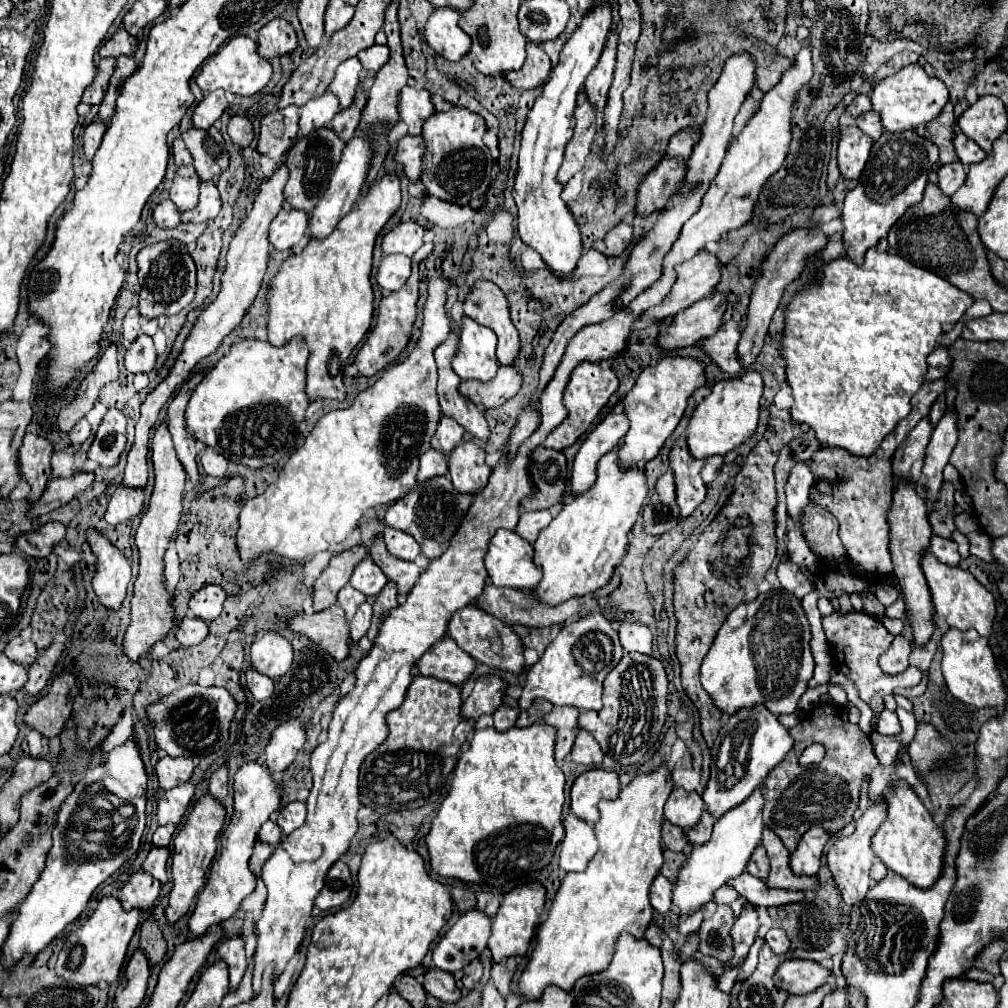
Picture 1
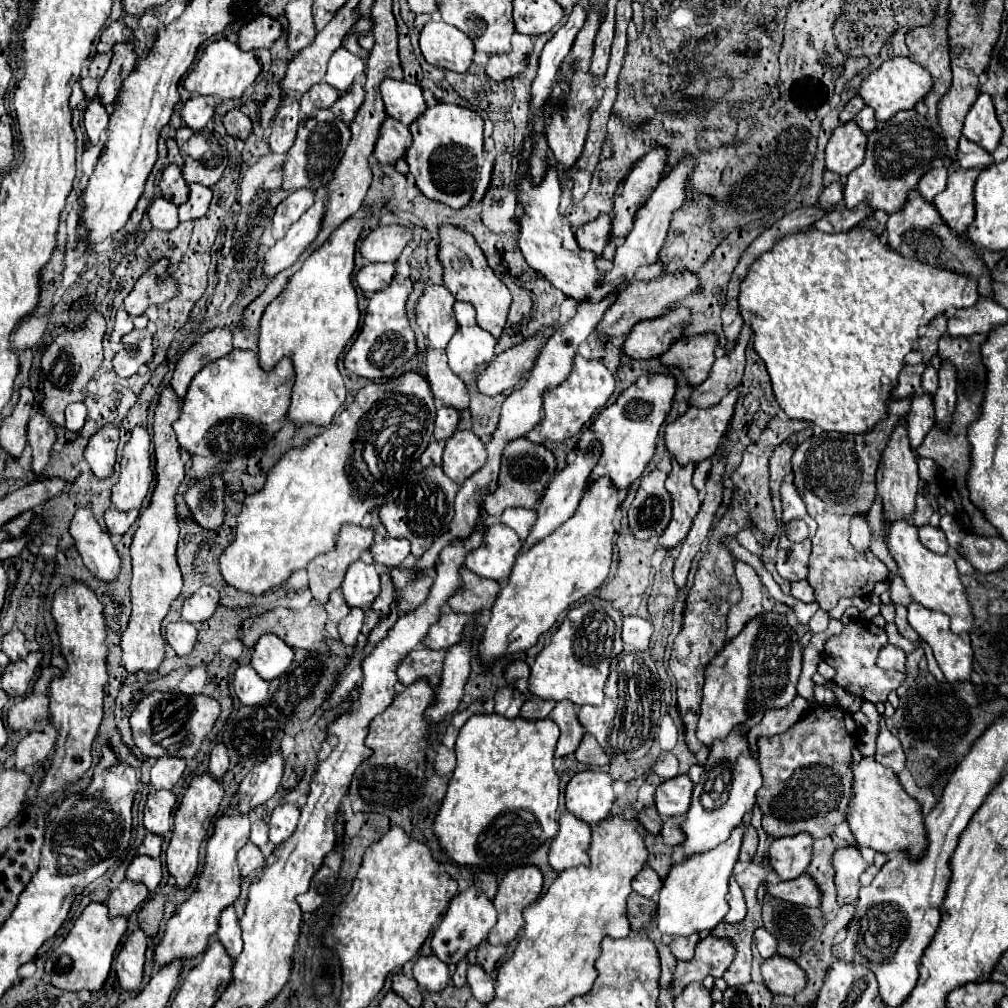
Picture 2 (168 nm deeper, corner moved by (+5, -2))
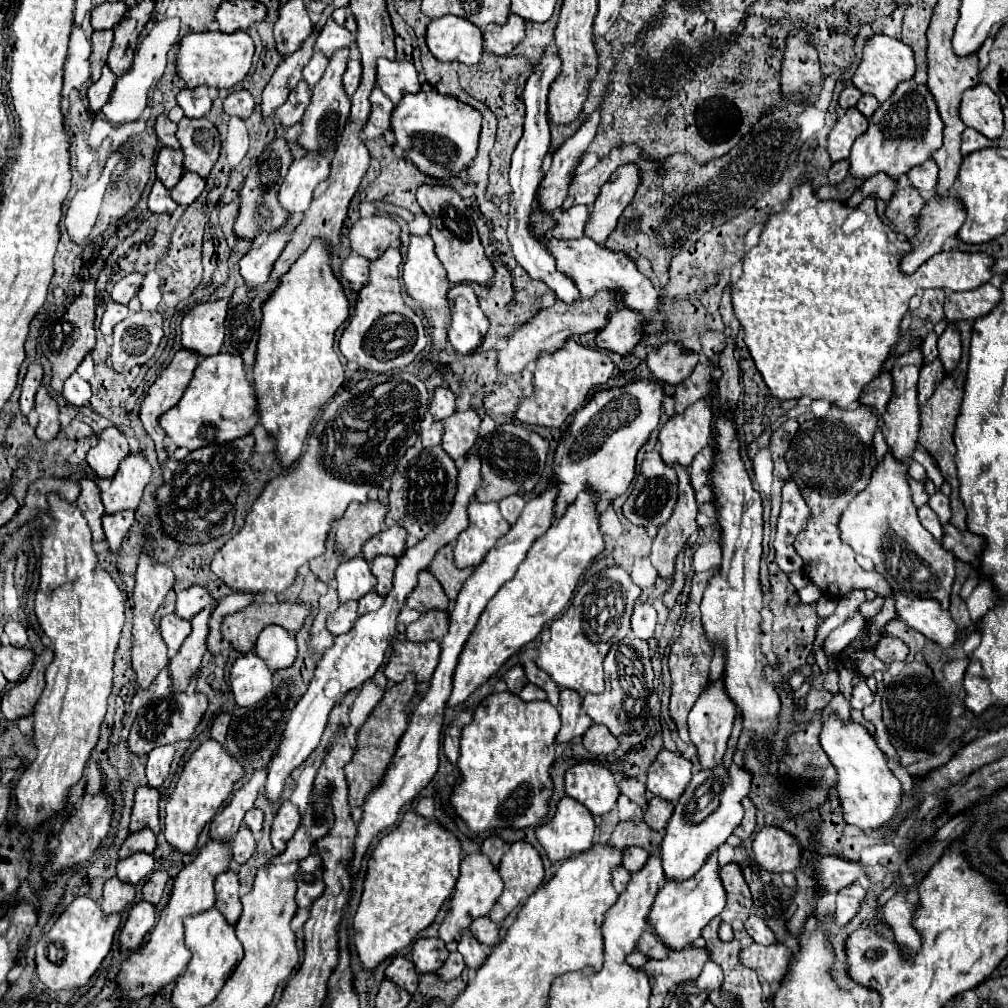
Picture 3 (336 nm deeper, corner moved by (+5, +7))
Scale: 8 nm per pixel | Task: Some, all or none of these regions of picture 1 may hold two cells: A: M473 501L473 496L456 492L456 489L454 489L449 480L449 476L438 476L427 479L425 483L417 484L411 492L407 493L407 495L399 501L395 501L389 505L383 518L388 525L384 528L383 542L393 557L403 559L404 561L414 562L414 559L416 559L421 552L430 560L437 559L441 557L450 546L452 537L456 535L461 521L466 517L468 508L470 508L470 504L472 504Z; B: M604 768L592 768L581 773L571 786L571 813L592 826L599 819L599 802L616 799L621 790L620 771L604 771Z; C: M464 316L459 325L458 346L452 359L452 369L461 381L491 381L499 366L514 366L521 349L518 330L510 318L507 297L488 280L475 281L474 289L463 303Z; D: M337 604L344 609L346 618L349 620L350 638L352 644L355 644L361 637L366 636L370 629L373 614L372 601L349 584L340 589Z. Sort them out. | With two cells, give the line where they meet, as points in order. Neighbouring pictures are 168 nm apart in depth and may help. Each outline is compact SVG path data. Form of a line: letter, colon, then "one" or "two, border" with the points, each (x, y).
A: two, border (388, 526), (407, 532), (419, 545), (421, 551)
B: one
C: two, border (464, 315), (476, 320), (483, 326), (487, 326), (496, 335), (495, 357), (499, 365)
D: two, border (370, 601), (366, 600), (363, 602), (356, 609), (351, 620)

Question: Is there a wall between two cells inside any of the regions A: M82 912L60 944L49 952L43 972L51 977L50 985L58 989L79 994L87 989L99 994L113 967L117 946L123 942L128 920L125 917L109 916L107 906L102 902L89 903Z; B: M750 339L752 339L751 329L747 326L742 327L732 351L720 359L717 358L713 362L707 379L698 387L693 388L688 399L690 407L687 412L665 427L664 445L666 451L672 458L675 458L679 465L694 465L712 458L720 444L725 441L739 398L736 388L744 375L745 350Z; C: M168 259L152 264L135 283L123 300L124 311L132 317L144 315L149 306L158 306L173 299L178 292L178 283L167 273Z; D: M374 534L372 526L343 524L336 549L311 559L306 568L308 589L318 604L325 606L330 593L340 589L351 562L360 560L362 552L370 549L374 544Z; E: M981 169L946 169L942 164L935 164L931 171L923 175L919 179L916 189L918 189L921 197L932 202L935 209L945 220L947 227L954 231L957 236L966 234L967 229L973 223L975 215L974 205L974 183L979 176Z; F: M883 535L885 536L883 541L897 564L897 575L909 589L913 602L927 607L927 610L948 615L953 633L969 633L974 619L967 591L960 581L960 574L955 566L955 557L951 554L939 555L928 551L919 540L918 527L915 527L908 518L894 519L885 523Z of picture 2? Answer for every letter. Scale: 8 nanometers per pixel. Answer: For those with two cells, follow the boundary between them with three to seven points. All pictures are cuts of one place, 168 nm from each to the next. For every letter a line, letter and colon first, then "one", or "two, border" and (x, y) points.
A: one
B: two, border (735, 390), (732, 389), (708, 407), (690, 406)
C: one
D: one
E: two, border (948, 170), (944, 187), (932, 201)
F: one

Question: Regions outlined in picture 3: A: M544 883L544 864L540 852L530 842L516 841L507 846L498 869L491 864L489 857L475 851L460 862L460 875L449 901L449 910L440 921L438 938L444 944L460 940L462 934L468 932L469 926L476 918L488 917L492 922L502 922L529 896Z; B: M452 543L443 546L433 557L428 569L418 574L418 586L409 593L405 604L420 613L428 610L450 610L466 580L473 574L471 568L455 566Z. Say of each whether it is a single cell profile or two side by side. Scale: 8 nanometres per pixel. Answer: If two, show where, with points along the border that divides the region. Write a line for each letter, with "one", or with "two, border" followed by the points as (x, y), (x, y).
A: two, border (498, 869), (497, 872), (503, 889), (498, 899), (490, 908), (488, 916)
B: two, border (428, 569), (440, 583), (451, 604)

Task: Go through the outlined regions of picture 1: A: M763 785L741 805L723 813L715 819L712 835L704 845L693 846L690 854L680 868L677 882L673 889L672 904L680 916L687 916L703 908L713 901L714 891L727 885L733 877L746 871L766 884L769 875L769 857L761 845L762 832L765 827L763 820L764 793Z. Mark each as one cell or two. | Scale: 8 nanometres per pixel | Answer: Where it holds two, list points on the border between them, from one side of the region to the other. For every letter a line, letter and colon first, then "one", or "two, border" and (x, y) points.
A: two, border (760, 843), (749, 856), (745, 870)

